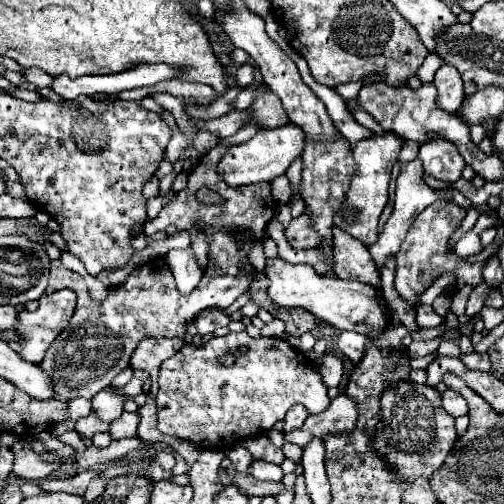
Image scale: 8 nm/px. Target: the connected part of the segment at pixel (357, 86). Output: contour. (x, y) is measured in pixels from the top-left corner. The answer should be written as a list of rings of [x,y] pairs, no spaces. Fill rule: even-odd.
[[[349,82],[335,87],[335,91],[344,99],[344,101],[348,101],[356,98],[361,88],[362,84],[359,82]]]

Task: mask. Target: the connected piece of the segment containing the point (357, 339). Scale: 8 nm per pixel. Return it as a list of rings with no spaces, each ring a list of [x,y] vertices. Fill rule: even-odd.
[[[340,333],[338,337],[338,351],[348,357],[350,361],[358,363],[364,355],[364,343],[366,343],[366,337],[364,335],[358,335],[358,333]]]

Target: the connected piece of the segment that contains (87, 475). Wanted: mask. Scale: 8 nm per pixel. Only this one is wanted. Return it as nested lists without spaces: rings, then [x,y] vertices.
[[[82,471],[74,477],[68,479],[52,479],[52,481],[39,481],[38,486],[42,487],[43,492],[65,491],[72,495],[84,495],[86,485],[90,483],[90,479],[94,477],[94,471]]]

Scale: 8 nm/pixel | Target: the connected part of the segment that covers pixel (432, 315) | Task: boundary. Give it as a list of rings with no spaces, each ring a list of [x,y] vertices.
[[[422,305],[416,307],[416,322],[421,329],[434,328],[434,325],[442,323],[442,316],[434,311],[432,305]]]

